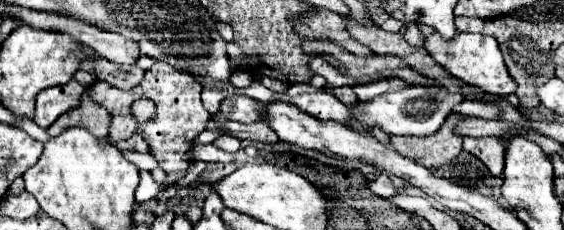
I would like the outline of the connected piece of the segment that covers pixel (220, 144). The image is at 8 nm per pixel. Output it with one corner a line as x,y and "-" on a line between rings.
220,135
212,145
216,145
218,149
222,151
228,151
228,153
236,153
240,149
240,139
236,137
230,137
230,135

